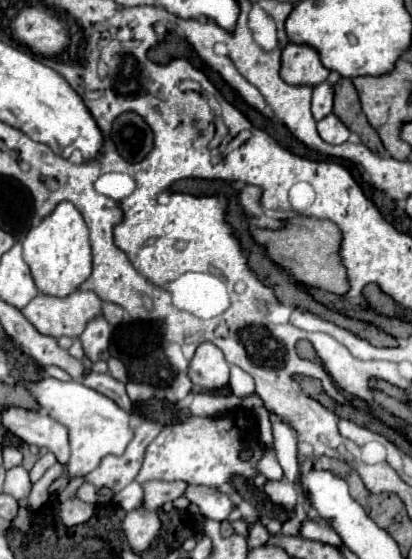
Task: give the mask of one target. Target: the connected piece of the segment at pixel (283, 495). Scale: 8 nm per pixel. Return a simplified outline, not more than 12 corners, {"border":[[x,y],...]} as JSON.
{"border":[[268,480],[264,492],[274,504],[292,512],[298,490],[288,480]]}

